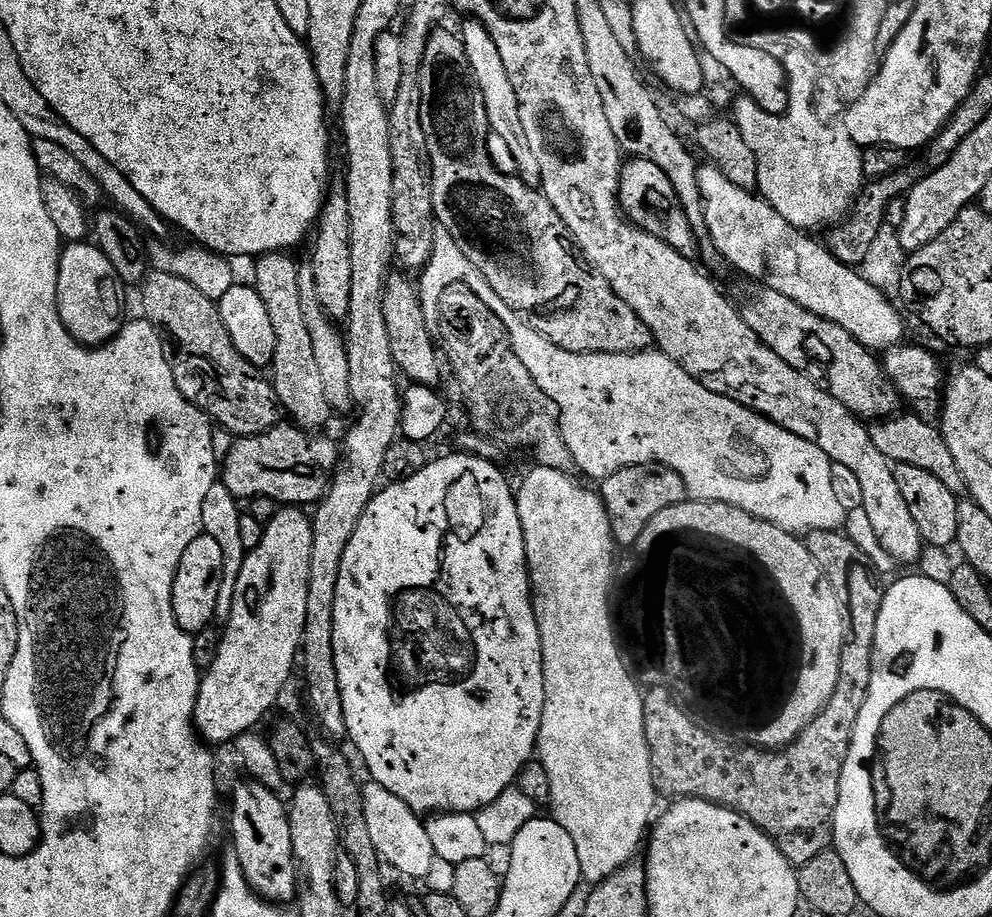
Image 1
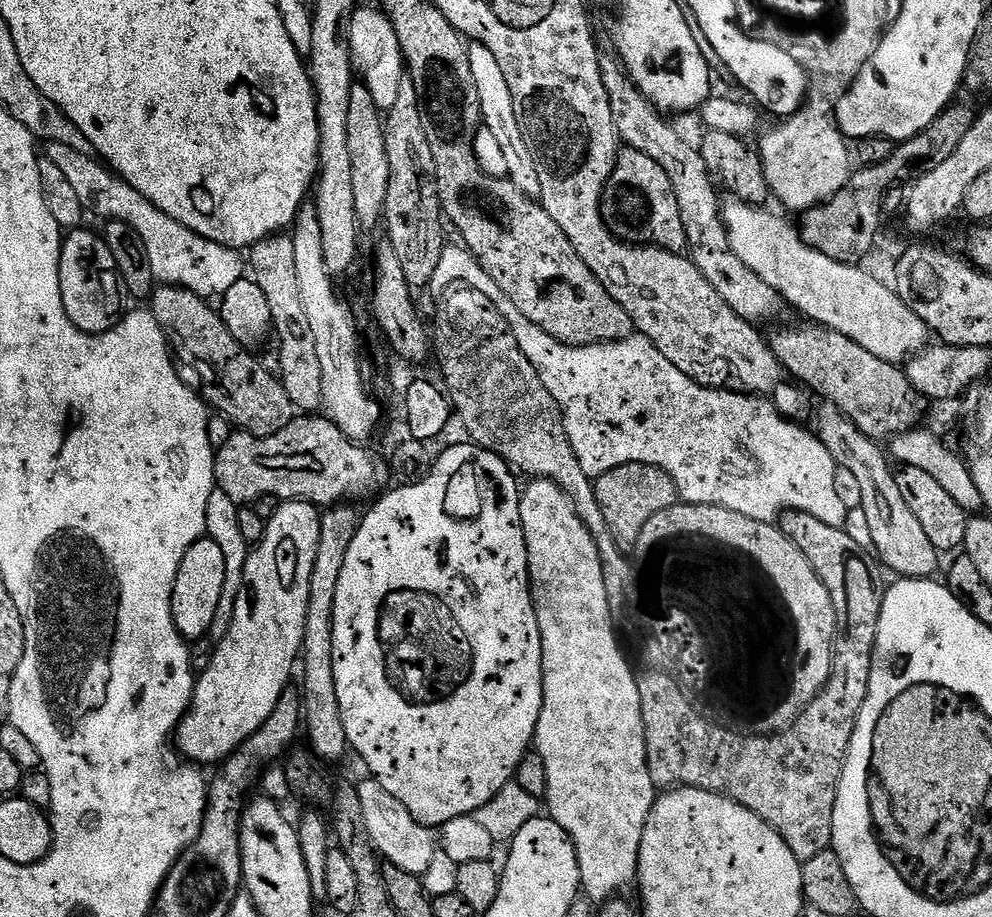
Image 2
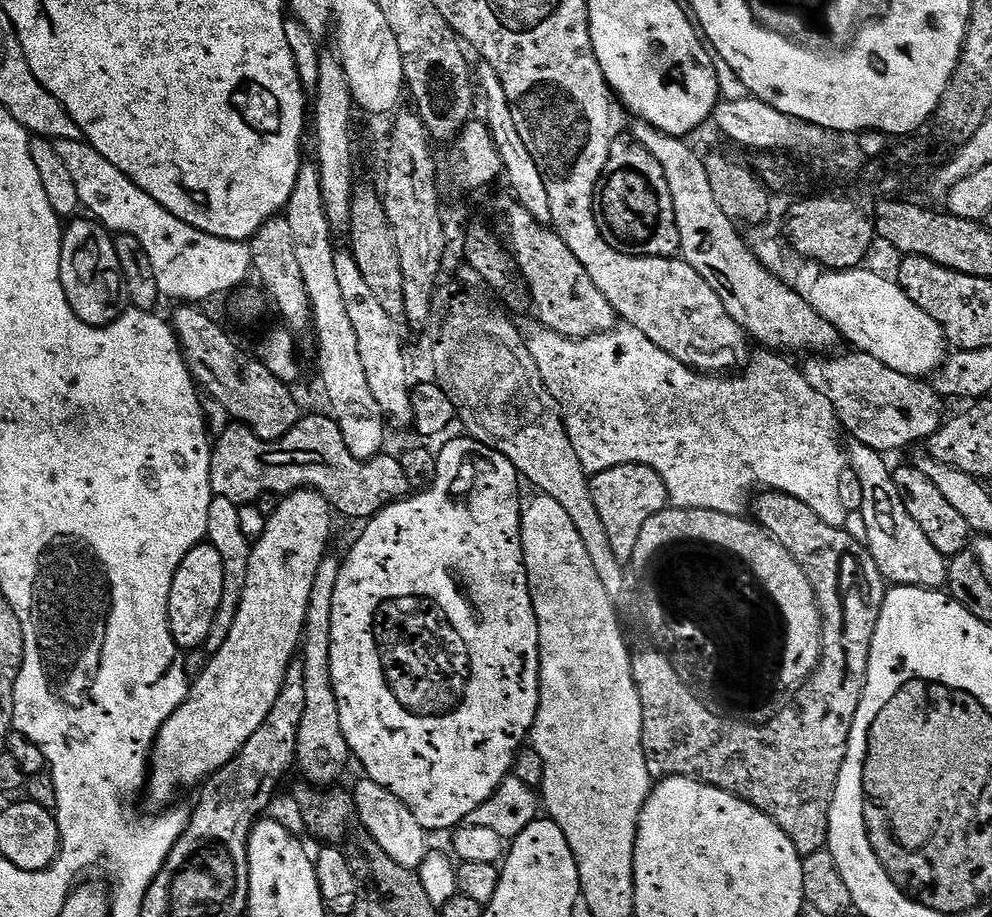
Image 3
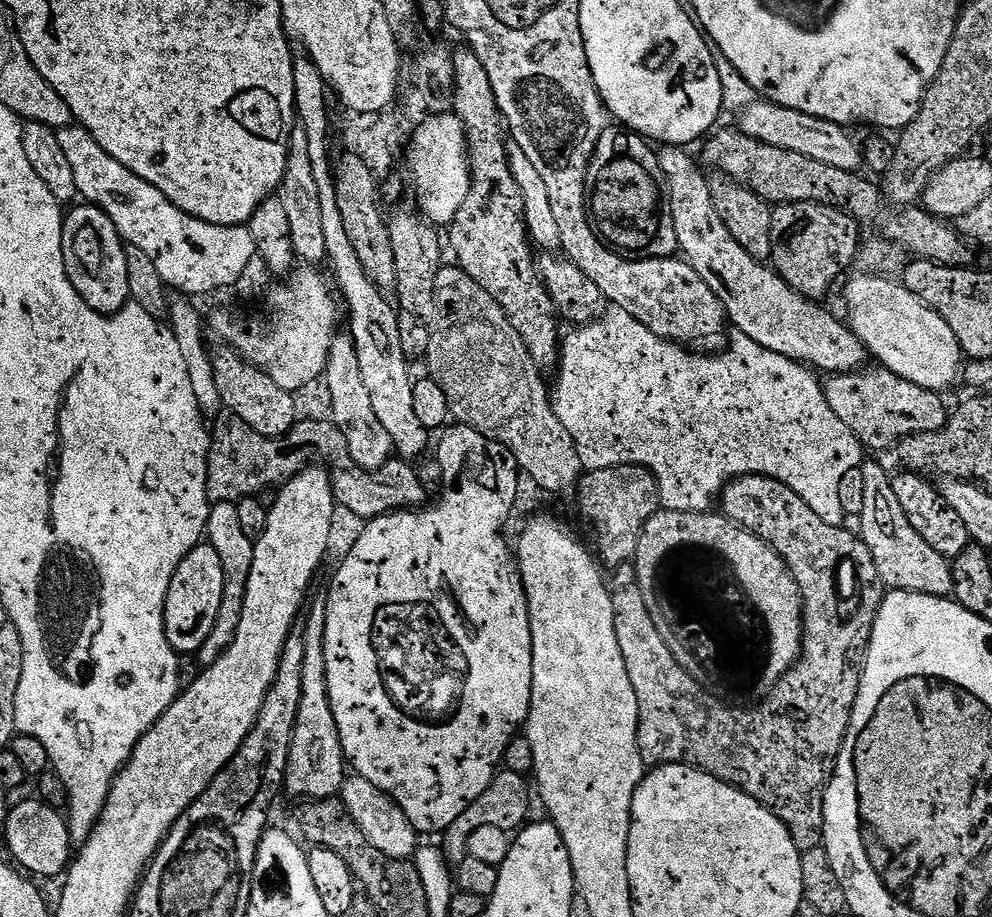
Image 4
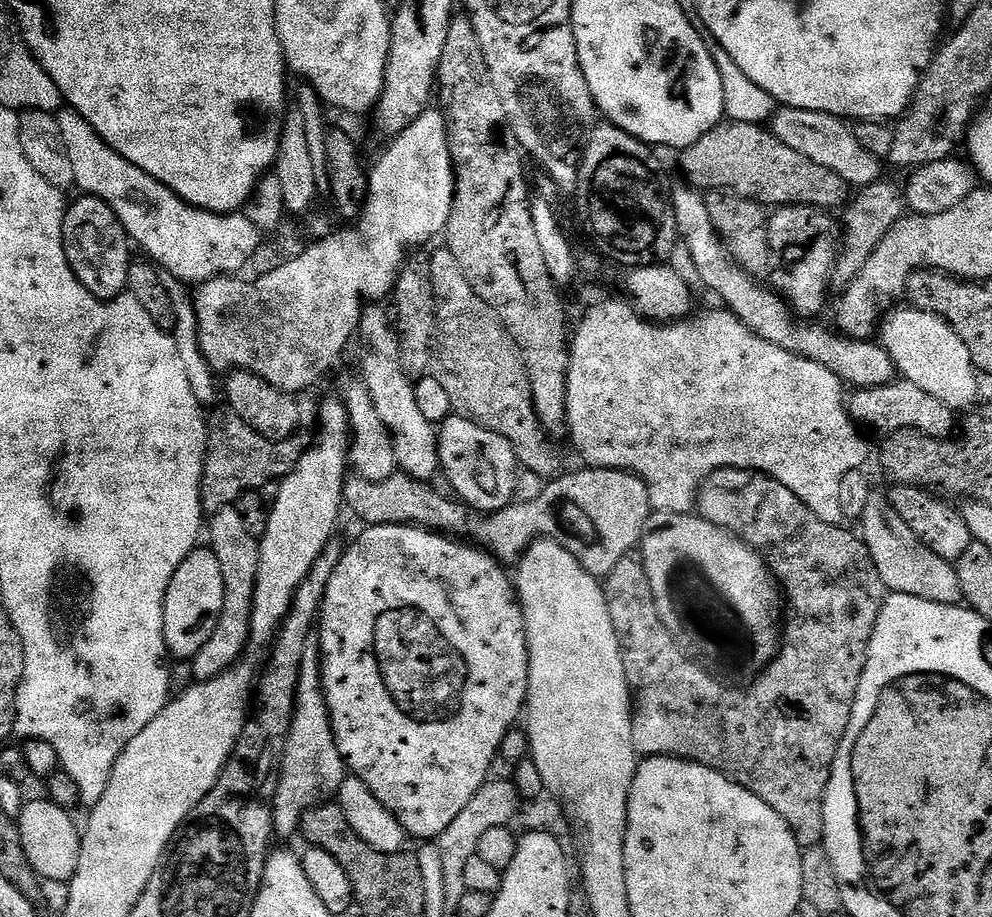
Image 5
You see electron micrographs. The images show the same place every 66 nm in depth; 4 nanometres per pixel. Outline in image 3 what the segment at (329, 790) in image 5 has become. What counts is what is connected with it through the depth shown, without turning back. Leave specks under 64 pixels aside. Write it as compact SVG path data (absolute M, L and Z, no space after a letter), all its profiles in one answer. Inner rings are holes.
M333 554L325 555L318 566L318 574L314 574L314 586L310 586L310 606L306 606L306 622L302 637L302 659L306 674L306 710L302 713L302 726L298 726L298 746L296 747L295 767L305 781L313 786L332 786L344 772L350 761L346 734L342 734L342 722L338 718L338 702L332 685L330 674L330 618L334 610L334 586L338 586L338 574L342 563L341 557Z

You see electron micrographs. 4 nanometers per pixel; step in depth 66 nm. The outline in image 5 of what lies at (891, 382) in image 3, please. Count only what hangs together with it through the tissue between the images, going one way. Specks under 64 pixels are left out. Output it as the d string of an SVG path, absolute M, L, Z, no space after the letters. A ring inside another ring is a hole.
M903 378L877 388L861 388L853 391L847 405L848 412L857 425L865 429L873 428L876 432L884 432L883 434L911 430L932 436L935 440L947 440L953 435L952 427L955 424L957 427L958 424L958 420L952 417L955 416L953 409L947 408L942 401L934 398L934 394L926 394L926 390L914 386Z

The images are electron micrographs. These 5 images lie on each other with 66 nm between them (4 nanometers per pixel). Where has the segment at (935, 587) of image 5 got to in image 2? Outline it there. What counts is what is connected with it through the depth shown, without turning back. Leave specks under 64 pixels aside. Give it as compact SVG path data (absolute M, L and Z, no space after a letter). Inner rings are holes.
M820 406L812 416L811 427L819 436L822 446L830 450L839 467L850 470L862 489L862 515L868 523L868 532L872 535L872 544L876 547L875 555L885 569L897 572L897 577L905 580L926 580L935 577L940 568L941 553L926 538L918 518L910 514L910 506L902 499L898 491L896 472L877 441L870 439L858 426L854 426L841 412L831 406Z

